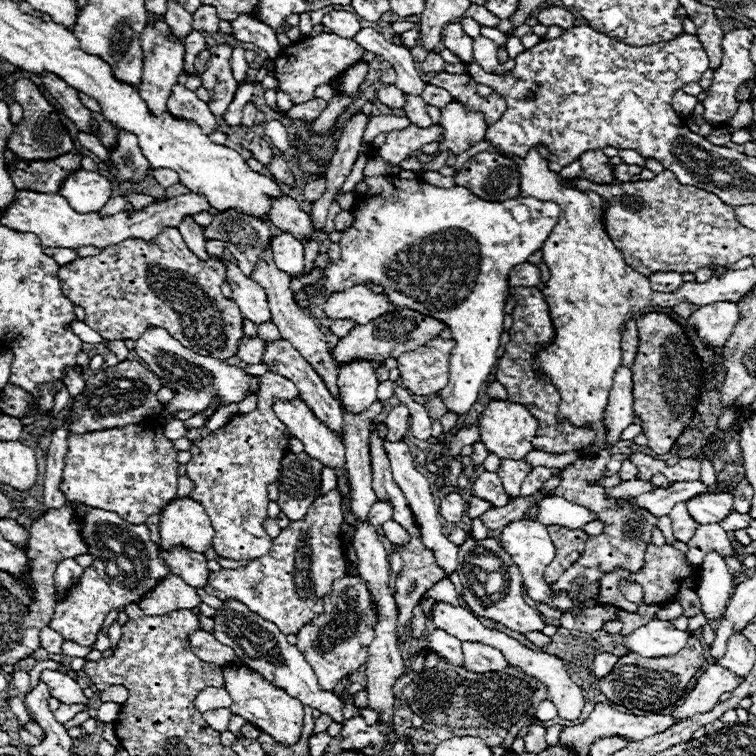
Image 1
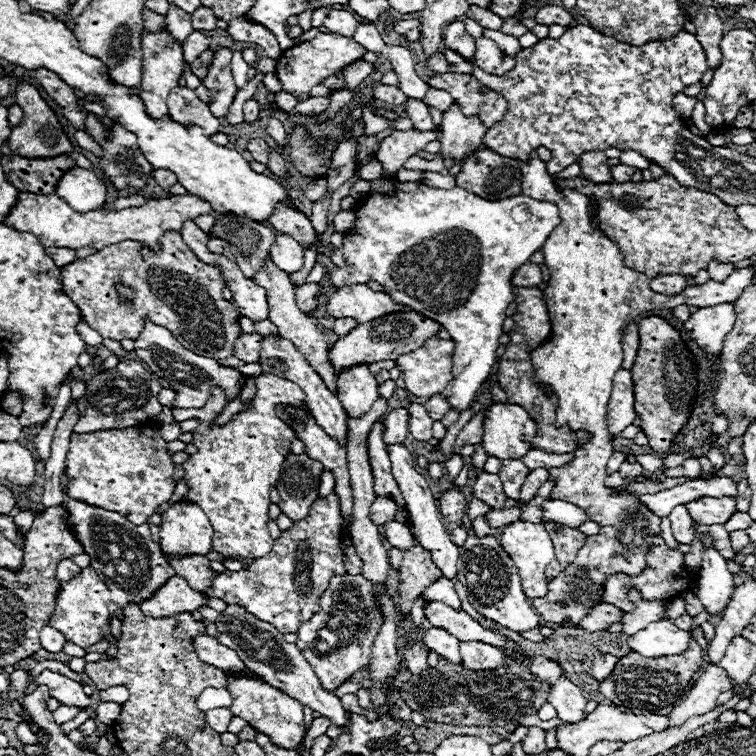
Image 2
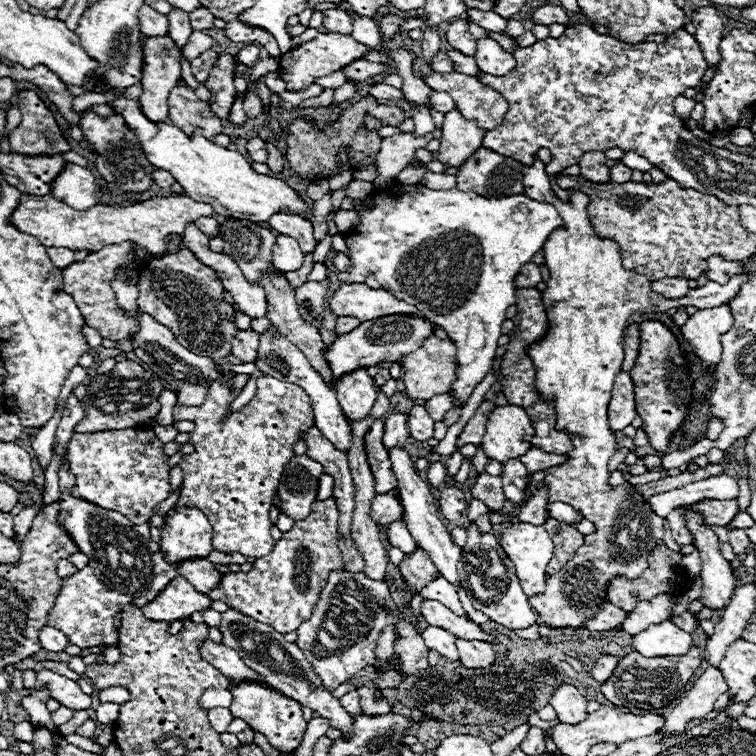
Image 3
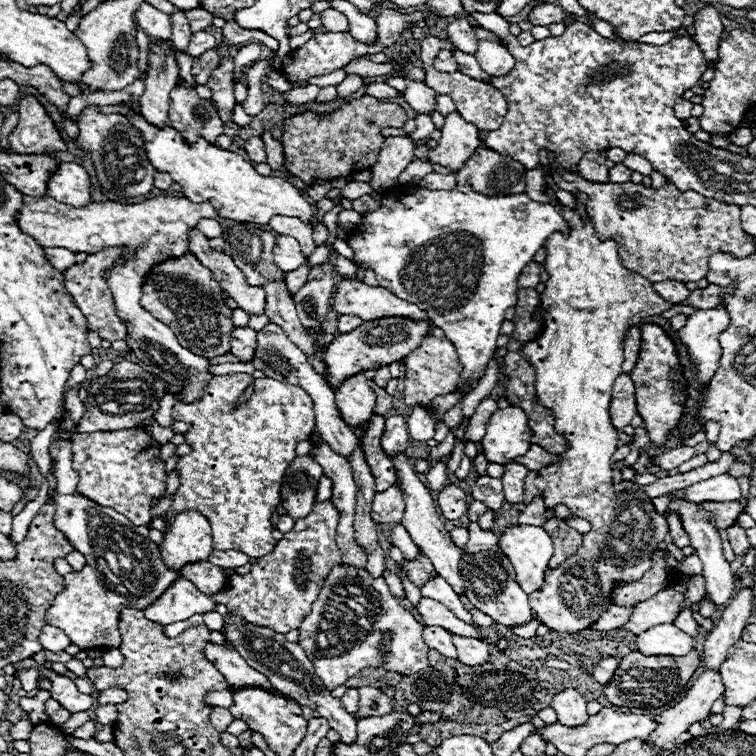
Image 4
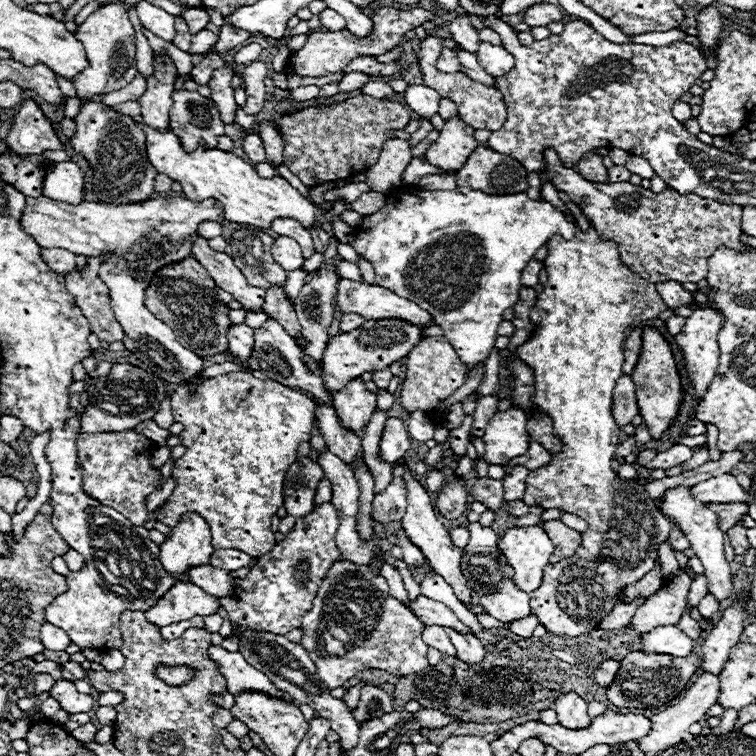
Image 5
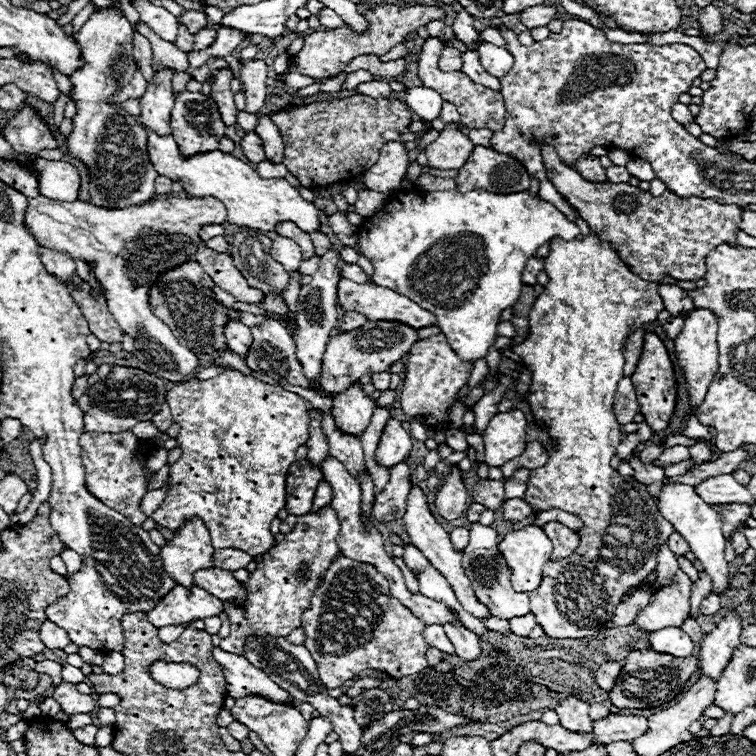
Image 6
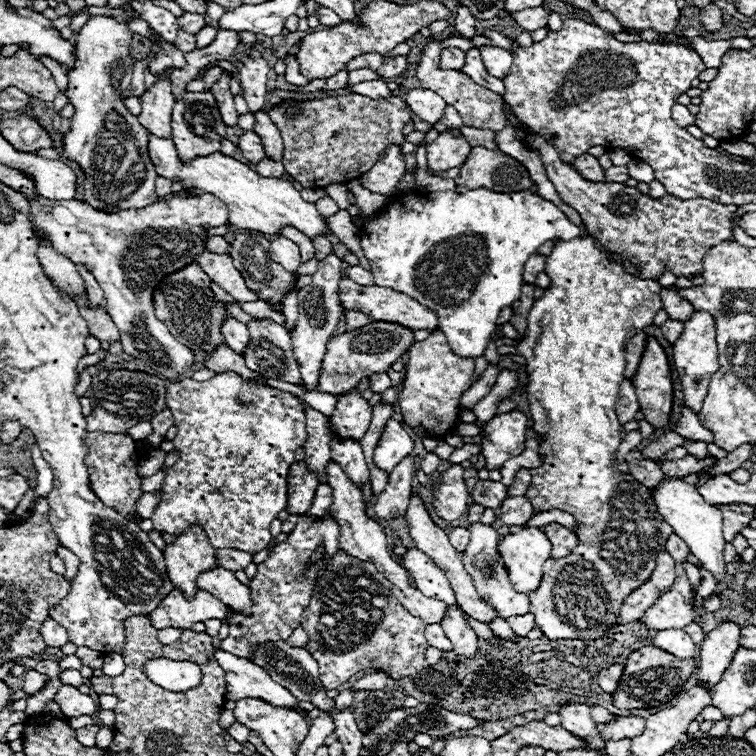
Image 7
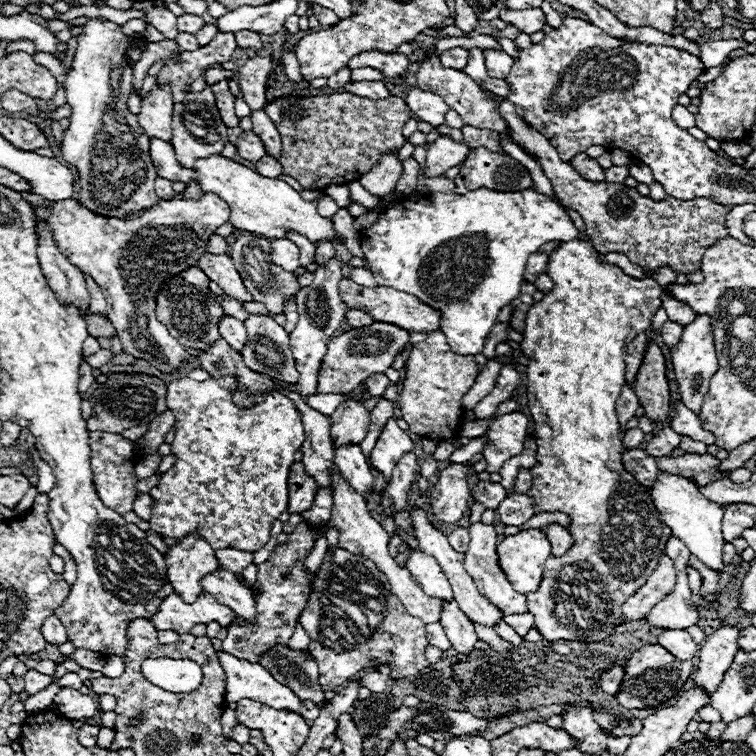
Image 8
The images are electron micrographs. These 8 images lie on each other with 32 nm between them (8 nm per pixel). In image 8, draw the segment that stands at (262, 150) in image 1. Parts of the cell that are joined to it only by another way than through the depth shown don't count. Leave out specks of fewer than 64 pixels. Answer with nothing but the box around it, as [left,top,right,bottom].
[236,132,266,162]

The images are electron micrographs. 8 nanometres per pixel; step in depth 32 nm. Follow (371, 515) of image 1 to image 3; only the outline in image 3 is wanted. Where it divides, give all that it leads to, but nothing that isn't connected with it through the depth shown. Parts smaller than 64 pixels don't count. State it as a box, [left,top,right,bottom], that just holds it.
[370,492,402,524]

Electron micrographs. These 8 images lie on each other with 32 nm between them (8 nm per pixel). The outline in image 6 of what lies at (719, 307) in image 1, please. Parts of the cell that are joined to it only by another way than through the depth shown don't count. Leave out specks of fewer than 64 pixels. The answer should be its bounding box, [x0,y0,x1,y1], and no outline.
[676,310,718,406]

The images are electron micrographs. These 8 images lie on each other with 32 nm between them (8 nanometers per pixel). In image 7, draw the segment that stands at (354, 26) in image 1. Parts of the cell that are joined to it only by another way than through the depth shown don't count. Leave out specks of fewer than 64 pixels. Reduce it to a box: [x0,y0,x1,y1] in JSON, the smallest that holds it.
[316,6,342,28]

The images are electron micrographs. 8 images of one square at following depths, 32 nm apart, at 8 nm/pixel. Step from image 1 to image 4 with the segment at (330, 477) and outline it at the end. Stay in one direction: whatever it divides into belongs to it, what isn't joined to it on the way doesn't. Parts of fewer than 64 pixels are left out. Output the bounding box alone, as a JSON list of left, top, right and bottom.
[316,476,332,502]

